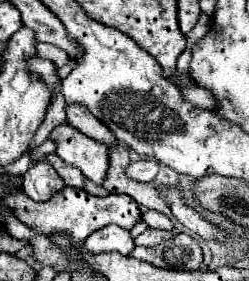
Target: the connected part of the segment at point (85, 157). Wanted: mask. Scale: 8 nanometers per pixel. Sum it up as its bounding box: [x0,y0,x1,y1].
[50,122,108,184]

